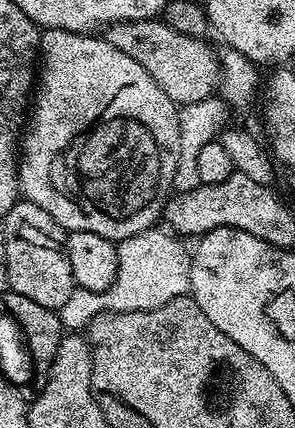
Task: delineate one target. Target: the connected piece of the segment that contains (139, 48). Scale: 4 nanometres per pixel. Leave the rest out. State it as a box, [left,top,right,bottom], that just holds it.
[103,18,221,105]

